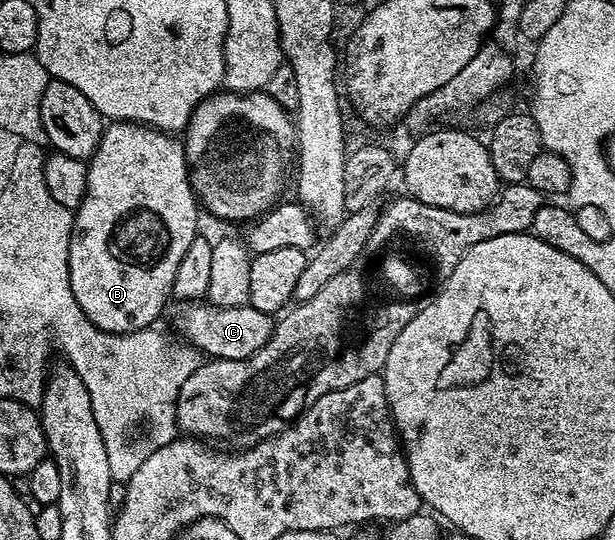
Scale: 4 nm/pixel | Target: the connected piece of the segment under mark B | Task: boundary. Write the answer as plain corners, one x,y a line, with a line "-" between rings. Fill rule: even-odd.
114,121
103,130
98,148
88,160
86,195
74,217
76,234
70,243
72,293
85,318
113,335
144,331
158,319
172,295
176,269
188,245
199,234
200,204
190,186
186,149
173,134
129,121

